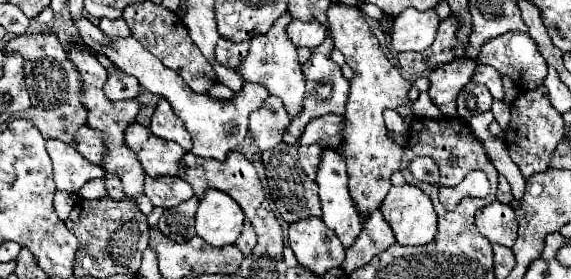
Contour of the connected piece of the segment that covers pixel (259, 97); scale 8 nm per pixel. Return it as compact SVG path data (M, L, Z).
M88 19L76 21L76 27L80 31L80 39L84 45L88 45L90 49L94 49L98 53L104 53L118 69L134 75L142 87L146 87L148 91L162 95L170 101L172 109L184 121L186 129L192 135L194 147L190 153L194 153L198 157L212 157L218 161L226 161L228 153L234 151L248 133L248 115L254 109L262 107L270 95L264 89L264 85L256 85L256 83L244 83L244 89L240 93L236 93L236 97L230 101L222 101L222 99L216 99L210 95L200 95L200 93L192 91L176 71L166 69L156 57L152 57L152 53L142 49L142 45L136 39L126 37L120 41L108 41L108 37L104 37L100 33L100 29L96 25L92 25Z

